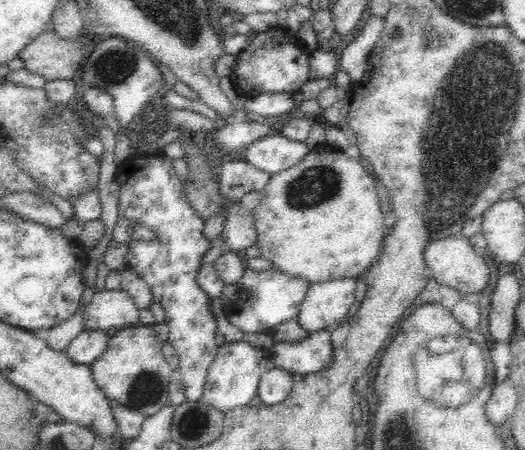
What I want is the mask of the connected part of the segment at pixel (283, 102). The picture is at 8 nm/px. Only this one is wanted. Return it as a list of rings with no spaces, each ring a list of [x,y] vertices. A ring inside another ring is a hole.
[[[294,92],[276,94],[257,94],[246,97],[244,108],[246,112],[256,112],[262,116],[281,119],[294,111]]]

